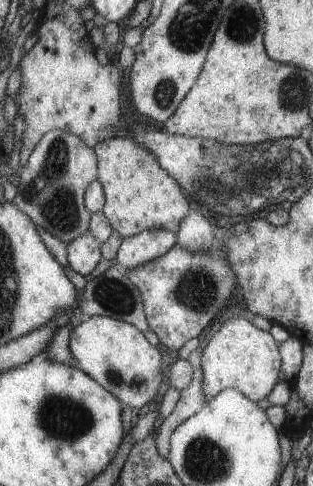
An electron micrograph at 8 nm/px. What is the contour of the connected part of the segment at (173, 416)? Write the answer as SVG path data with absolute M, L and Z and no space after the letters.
M198 345L198 348L192 350L190 356L187 358L194 372L192 380L188 382L188 386L184 390L180 391L174 410L166 418L163 418L160 429L154 436L158 454L164 460L167 460L172 432L205 403L204 394L202 394L202 369L200 368L202 350L202 346Z

